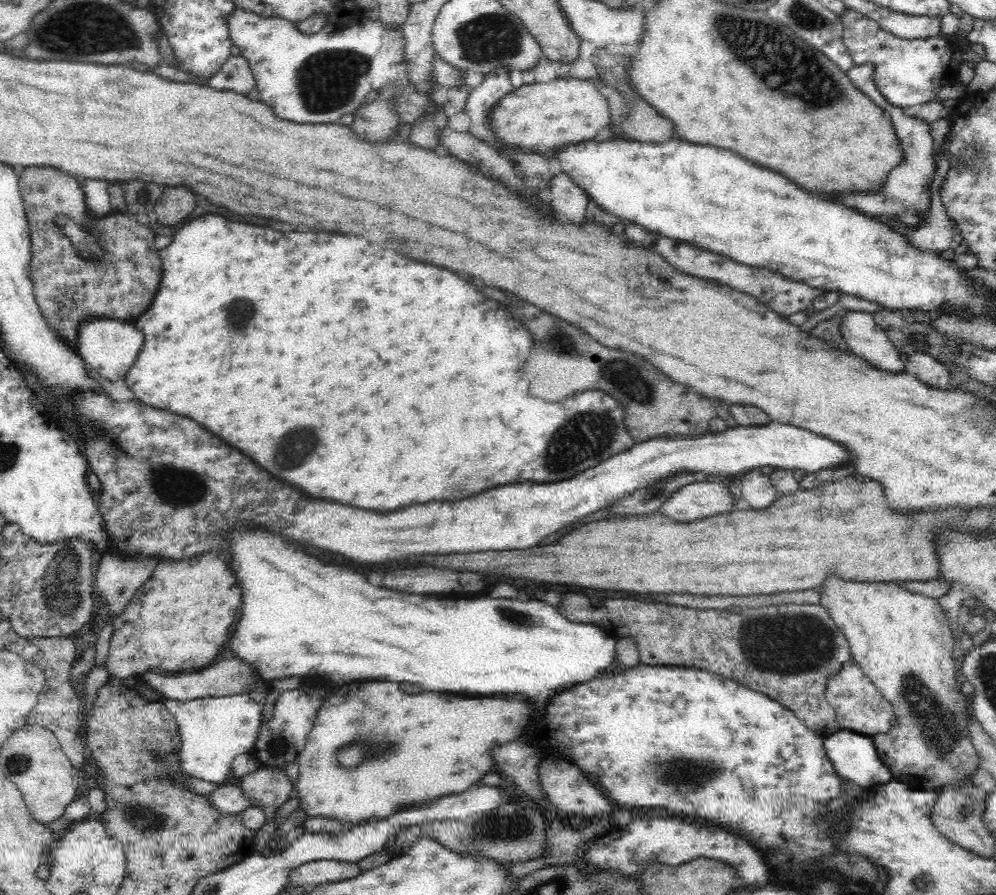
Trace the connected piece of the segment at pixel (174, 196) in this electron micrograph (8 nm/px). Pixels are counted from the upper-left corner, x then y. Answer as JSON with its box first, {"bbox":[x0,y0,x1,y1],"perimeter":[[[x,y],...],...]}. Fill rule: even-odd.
{"bbox":[154,187,196,226],"perimeter":[[[168,187],[154,206],[158,222],[164,226],[174,226],[187,218],[196,206],[196,198],[186,188]]]}

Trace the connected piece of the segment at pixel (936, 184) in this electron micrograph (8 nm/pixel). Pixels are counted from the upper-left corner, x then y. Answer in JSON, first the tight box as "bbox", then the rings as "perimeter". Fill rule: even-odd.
{"bbox":[906,156,954,253],"perimeter":[[[941,156],[936,162],[936,172],[930,185],[932,210],[918,230],[906,234],[911,245],[920,248],[920,251],[942,253],[951,247],[954,228],[940,199],[940,183],[946,178],[948,170],[949,162],[946,156]]]}

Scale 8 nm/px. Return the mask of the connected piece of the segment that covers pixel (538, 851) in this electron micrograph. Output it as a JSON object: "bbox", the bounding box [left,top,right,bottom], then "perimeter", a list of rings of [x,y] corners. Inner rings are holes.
{"bbox":[394,800,546,865],"perimeter":[[[502,800],[500,808],[491,809],[485,813],[479,813],[478,816],[465,819],[452,820],[434,820],[432,824],[422,824],[420,836],[414,836],[416,828],[408,828],[410,834],[396,835],[396,849],[394,854],[405,853],[411,845],[418,839],[426,838],[438,840],[438,844],[453,850],[455,853],[463,854],[464,856],[494,856],[494,860],[501,865],[520,864],[520,862],[530,862],[531,860],[539,859],[546,852],[546,832],[544,832],[546,824],[544,818],[534,812],[528,810],[518,802],[508,802]]]}

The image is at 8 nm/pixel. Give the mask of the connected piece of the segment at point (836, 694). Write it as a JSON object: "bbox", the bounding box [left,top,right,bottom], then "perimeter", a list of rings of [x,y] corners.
{"bbox":[825,658,894,738],"perimeter":[[[852,658],[846,660],[841,671],[833,674],[827,681],[825,700],[834,707],[841,728],[876,738],[878,735],[886,735],[893,727],[894,707],[891,707],[891,703],[874,687],[860,669],[860,665]]]}

